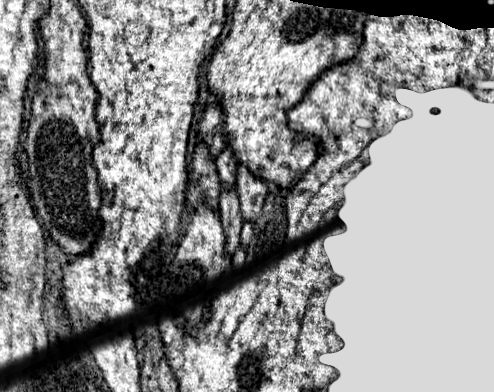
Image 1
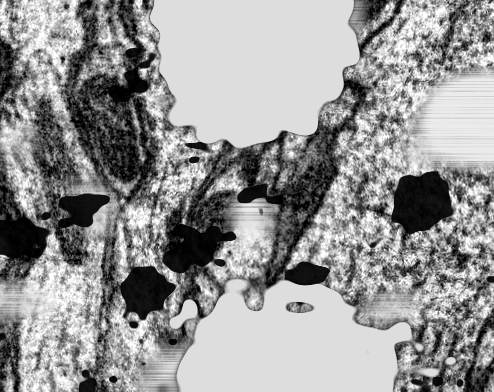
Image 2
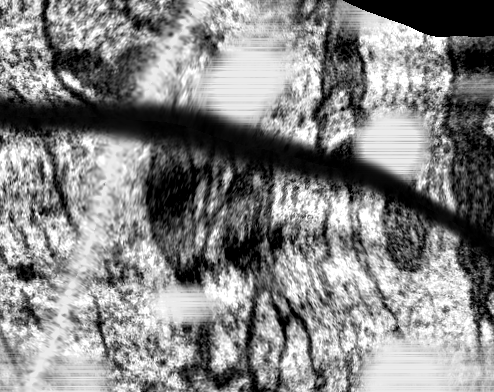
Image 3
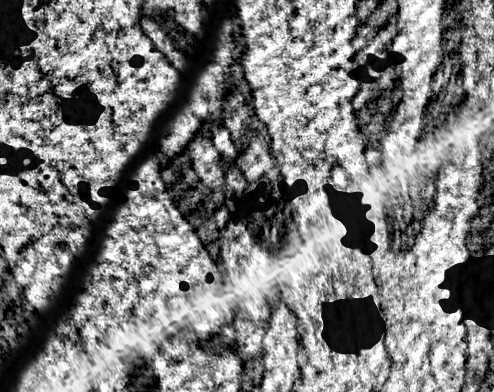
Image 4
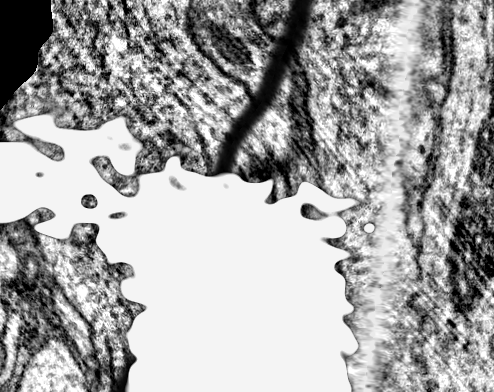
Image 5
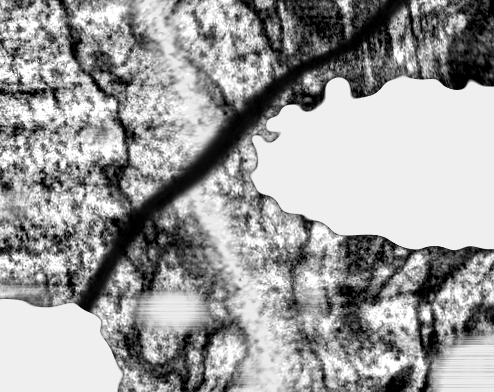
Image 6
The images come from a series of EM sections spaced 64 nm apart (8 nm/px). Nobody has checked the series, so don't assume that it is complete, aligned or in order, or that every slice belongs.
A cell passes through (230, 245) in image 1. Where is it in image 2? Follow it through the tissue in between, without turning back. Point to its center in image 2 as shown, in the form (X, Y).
(267, 167)

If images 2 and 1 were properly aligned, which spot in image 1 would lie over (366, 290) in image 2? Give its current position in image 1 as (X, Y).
(294, 303)

